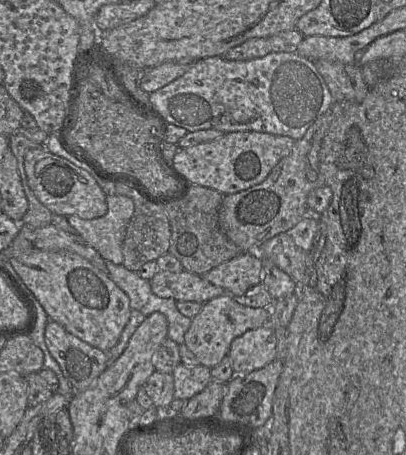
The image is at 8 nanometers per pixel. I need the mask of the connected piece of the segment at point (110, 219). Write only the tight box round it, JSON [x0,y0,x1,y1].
[66,195,134,265]

